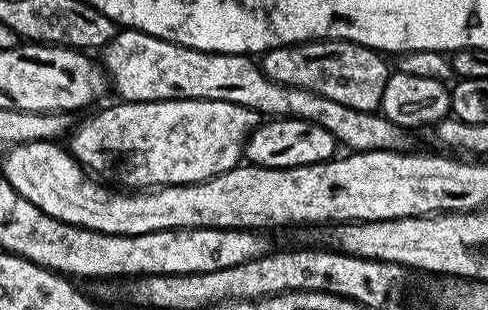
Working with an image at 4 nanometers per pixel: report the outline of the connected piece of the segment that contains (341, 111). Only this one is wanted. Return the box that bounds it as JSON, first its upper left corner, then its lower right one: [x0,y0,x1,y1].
[103,30,413,151]

